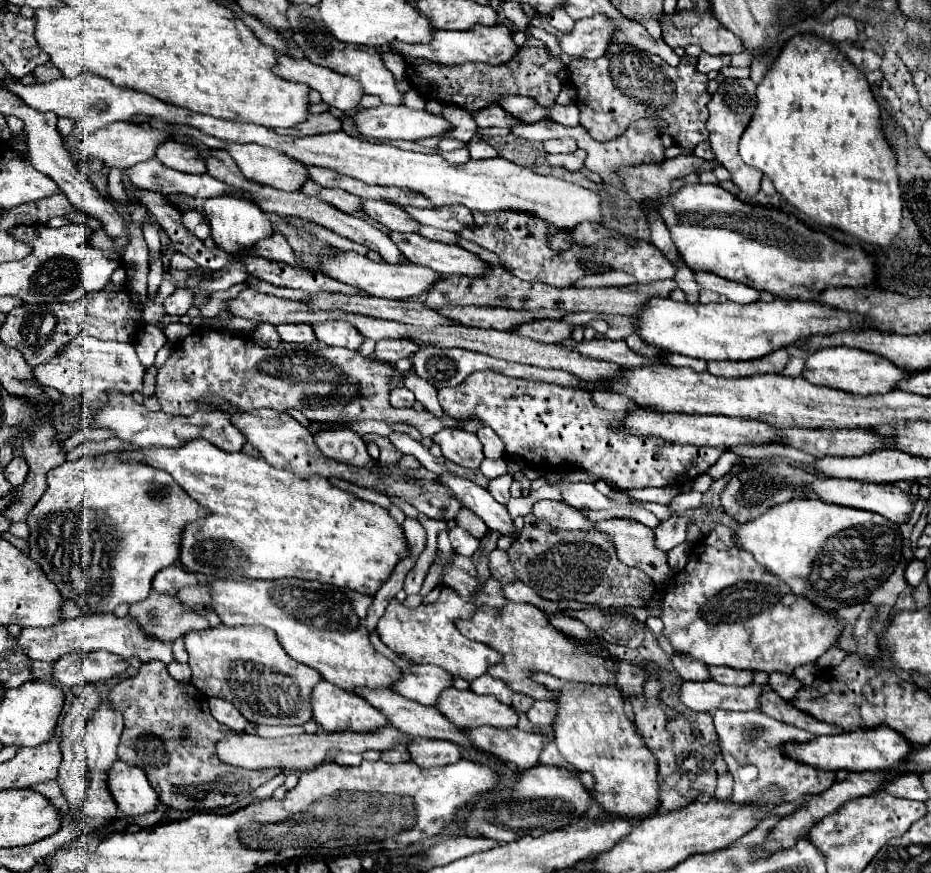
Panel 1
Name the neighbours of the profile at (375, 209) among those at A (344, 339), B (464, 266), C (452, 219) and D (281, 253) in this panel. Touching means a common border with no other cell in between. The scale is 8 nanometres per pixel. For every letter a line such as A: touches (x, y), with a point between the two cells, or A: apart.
A: apart
B: touches (404, 232)
C: touches (409, 214)
D: apart

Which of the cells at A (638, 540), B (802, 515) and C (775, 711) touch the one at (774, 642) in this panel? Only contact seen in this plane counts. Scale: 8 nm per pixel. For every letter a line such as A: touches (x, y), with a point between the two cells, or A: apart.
A: touches (668, 581)
B: touches (776, 575)
C: apart

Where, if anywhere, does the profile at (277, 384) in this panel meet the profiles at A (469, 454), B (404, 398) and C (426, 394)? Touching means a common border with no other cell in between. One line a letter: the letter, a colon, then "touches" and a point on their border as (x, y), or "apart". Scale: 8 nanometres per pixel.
A: touches (454, 427)
B: touches (393, 405)
C: touches (434, 415)

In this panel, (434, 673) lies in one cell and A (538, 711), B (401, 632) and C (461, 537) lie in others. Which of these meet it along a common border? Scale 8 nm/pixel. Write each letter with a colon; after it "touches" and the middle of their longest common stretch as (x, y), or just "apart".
A: apart
B: touches (435, 665)
C: apart

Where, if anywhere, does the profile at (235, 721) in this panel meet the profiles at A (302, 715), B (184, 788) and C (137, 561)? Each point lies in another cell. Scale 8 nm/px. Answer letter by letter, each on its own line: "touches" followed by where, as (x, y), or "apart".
A: touches (233, 705)
B: touches (215, 718)
C: apart

